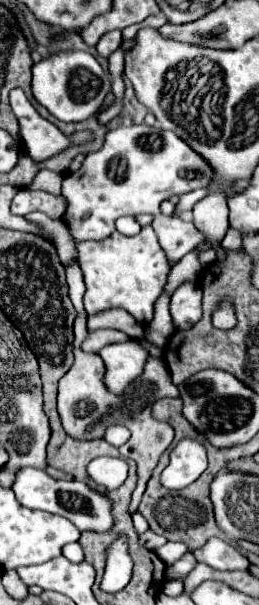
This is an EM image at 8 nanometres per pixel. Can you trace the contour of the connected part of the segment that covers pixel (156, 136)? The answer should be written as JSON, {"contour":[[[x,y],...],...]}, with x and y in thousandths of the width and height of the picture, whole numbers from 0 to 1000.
{"contour":[[[517,203],[463,207],[456,213],[409,220],[402,240],[324,263],[309,283],[247,293],[239,322],[263,329],[263,345],[255,345],[255,355],[270,359],[263,375],[293,395],[293,402],[332,398],[332,395],[409,395],[417,388],[440,385],[440,365],[456,359],[579,352],[595,357],[587,375],[602,382],[614,402],[641,415],[656,438],[672,438],[734,412],[749,412],[757,405],[795,398],[795,392],[749,374],[745,367],[633,355],[618,349],[618,337],[633,329],[656,329],[664,322],[703,322],[703,319],[749,316],[764,309],[803,309],[811,299],[826,299],[826,279],[811,279],[811,273],[795,273],[795,266],[780,266],[780,260],[764,260],[764,253],[749,253],[749,246],[734,246],[734,240],[718,240],[695,226],[680,226],[680,220],[633,217],[610,210],[571,210],[571,207],[517,207]]]}

